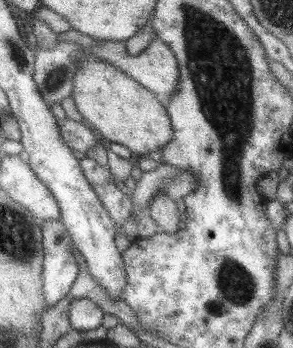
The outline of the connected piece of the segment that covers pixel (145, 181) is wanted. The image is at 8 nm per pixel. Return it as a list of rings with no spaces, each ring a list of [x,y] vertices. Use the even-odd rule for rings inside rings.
[[[162,163],[155,170],[143,172],[136,181],[132,203],[139,208],[145,208],[155,193],[163,193],[177,200],[197,187],[198,178],[190,170]]]

